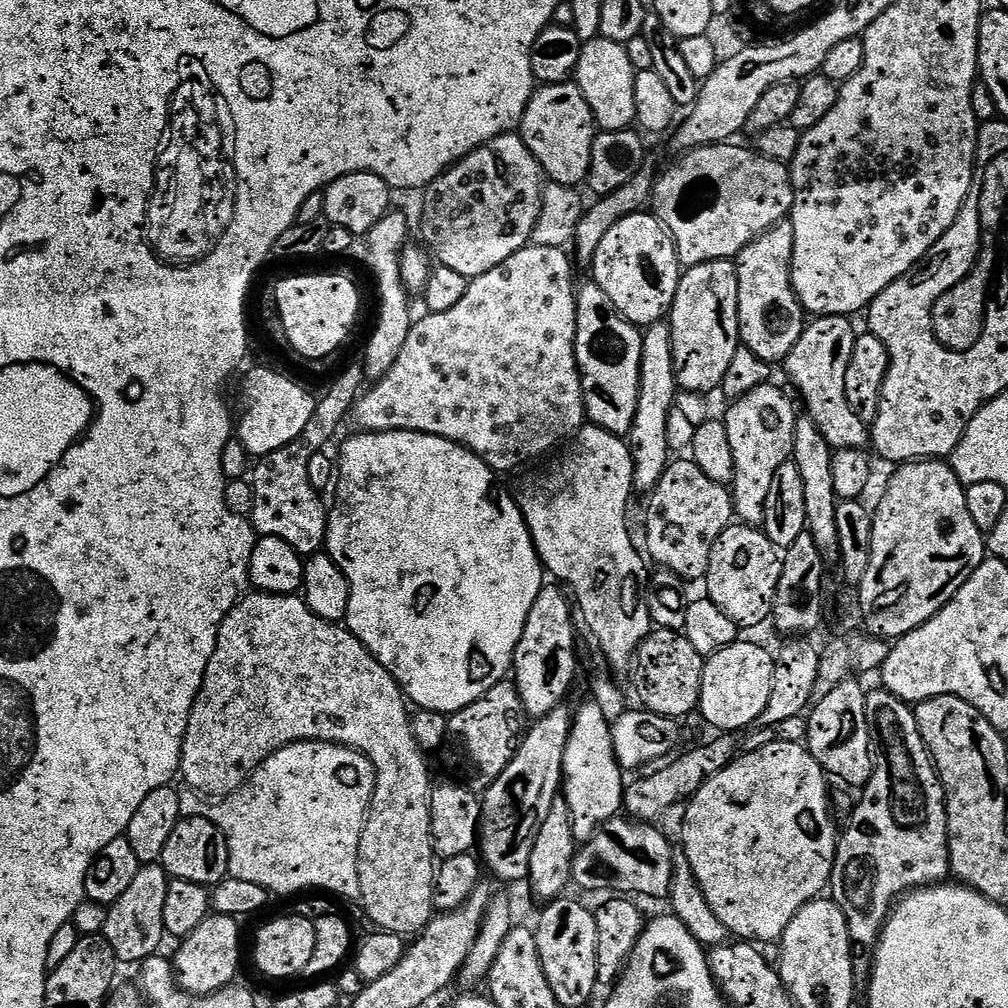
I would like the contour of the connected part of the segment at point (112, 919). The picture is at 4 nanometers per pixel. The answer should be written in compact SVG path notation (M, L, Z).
M160 862L143 865L138 870L138 874L134 874L134 882L130 882L126 894L122 894L122 898L115 900L108 908L108 917L102 935L110 942L121 965L139 965L146 958L161 951L160 943L166 940L164 911L169 883L170 877Z

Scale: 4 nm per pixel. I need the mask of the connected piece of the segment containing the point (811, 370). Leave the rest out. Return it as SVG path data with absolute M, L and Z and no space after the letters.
M846 316L815 317L805 323L802 338L798 338L794 350L790 350L788 359L782 364L808 406L807 415L811 416L818 430L822 430L826 442L833 450L863 449L870 440L869 425L864 424L862 418L850 410L850 402L846 402L846 370L850 366L858 335L858 329L852 323Z

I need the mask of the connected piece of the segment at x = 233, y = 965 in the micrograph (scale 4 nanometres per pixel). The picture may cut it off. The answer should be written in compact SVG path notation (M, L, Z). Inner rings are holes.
M210 914L189 936L179 941L174 967L180 985L196 996L209 996L229 987L240 968L240 928L237 917Z

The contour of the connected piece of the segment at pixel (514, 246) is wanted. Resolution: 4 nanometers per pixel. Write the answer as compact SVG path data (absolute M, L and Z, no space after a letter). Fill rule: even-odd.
M519 134L496 136L468 156L447 168L433 184L428 185L424 196L424 240L427 251L441 268L458 270L458 274L481 276L494 266L506 262L510 254L529 247L532 232L544 209L546 173L538 158L526 146Z

